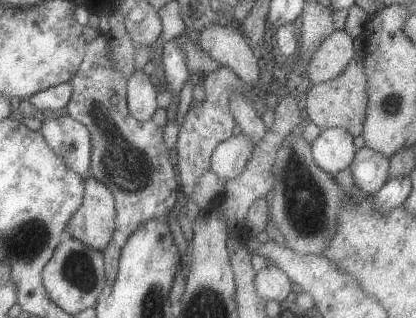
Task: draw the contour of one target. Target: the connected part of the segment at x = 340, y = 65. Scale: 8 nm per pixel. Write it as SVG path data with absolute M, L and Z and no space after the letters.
M336 30L321 44L308 61L305 77L312 83L328 82L342 75L354 58L354 41L346 30Z

